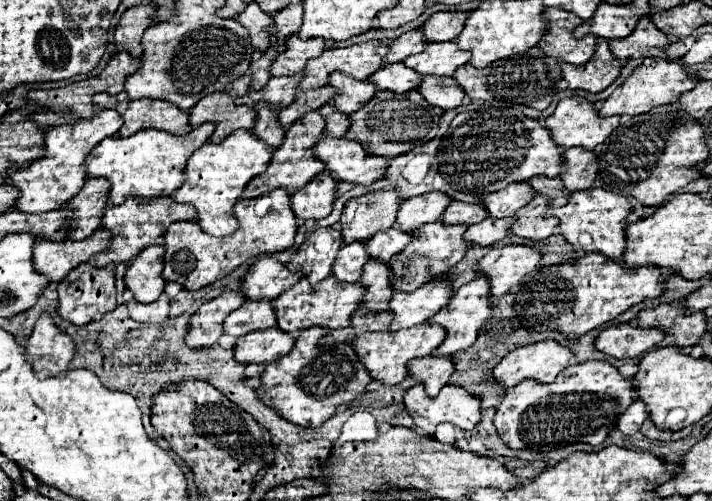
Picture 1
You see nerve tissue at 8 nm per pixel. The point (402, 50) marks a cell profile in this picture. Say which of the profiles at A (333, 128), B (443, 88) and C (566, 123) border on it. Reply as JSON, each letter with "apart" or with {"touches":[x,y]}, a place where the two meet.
{"A":"apart","B":"apart","C":"apart"}

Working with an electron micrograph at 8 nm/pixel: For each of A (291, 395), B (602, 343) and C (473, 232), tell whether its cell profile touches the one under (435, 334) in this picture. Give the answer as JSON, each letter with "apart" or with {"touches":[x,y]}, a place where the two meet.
{"A":{"touches":[362,362]},"B":"apart","C":"apart"}

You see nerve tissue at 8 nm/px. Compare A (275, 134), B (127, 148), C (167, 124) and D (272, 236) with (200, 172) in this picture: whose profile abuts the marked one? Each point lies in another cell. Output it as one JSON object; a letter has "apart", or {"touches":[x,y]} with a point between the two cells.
{"A":{"touches":[259,140]},"B":{"touches":[184,167]},"C":"apart","D":{"touches":[224,235]}}

